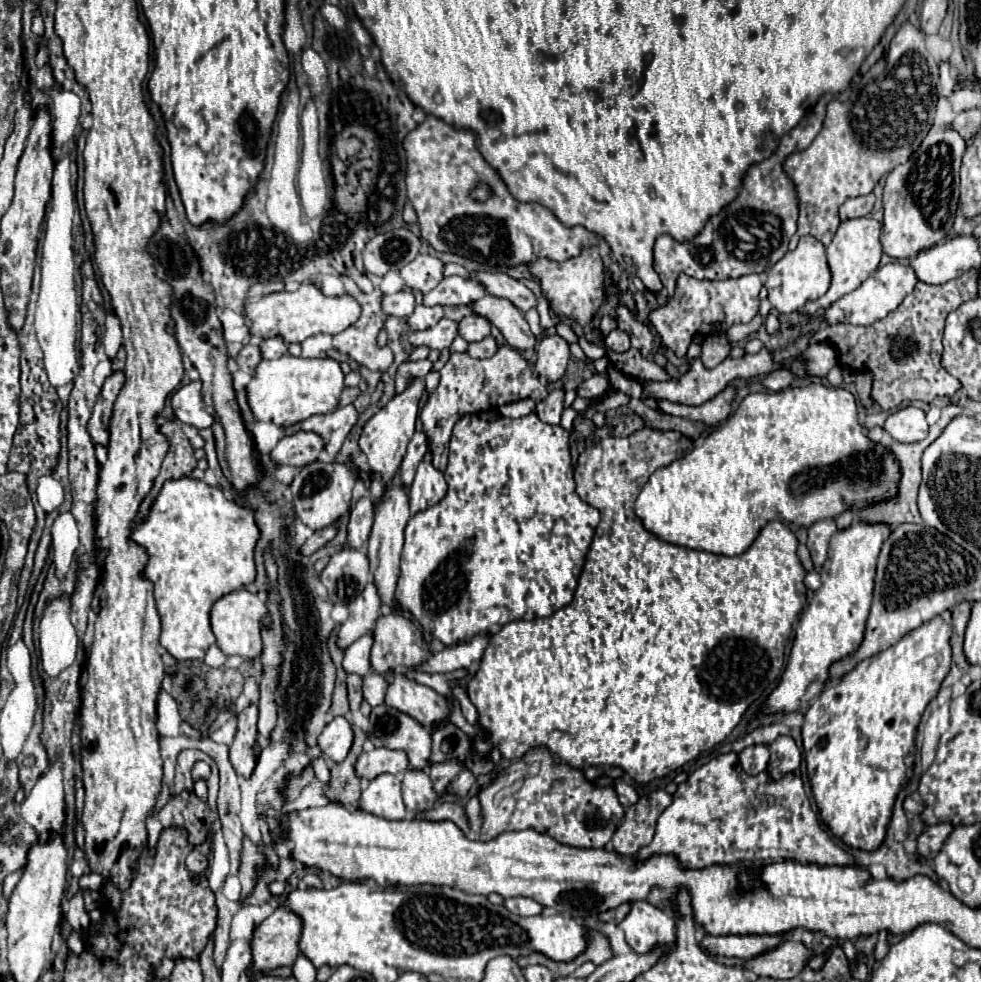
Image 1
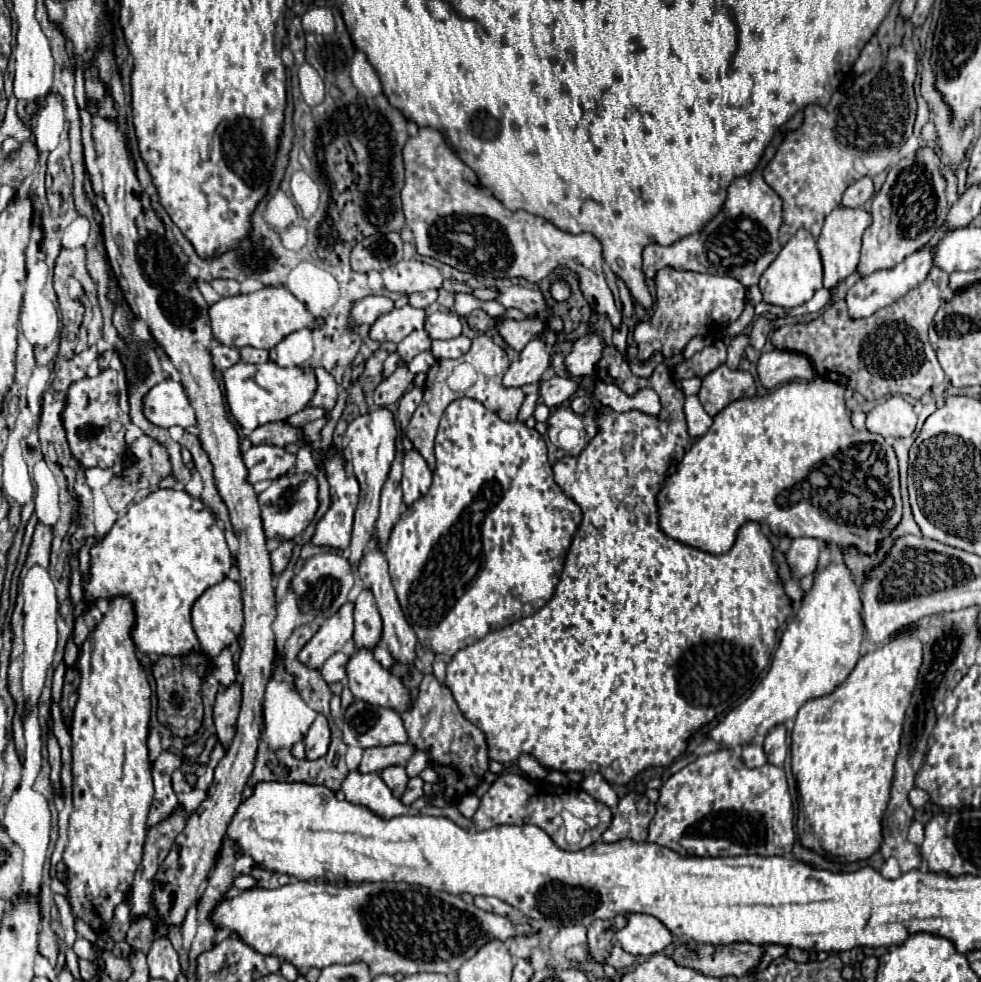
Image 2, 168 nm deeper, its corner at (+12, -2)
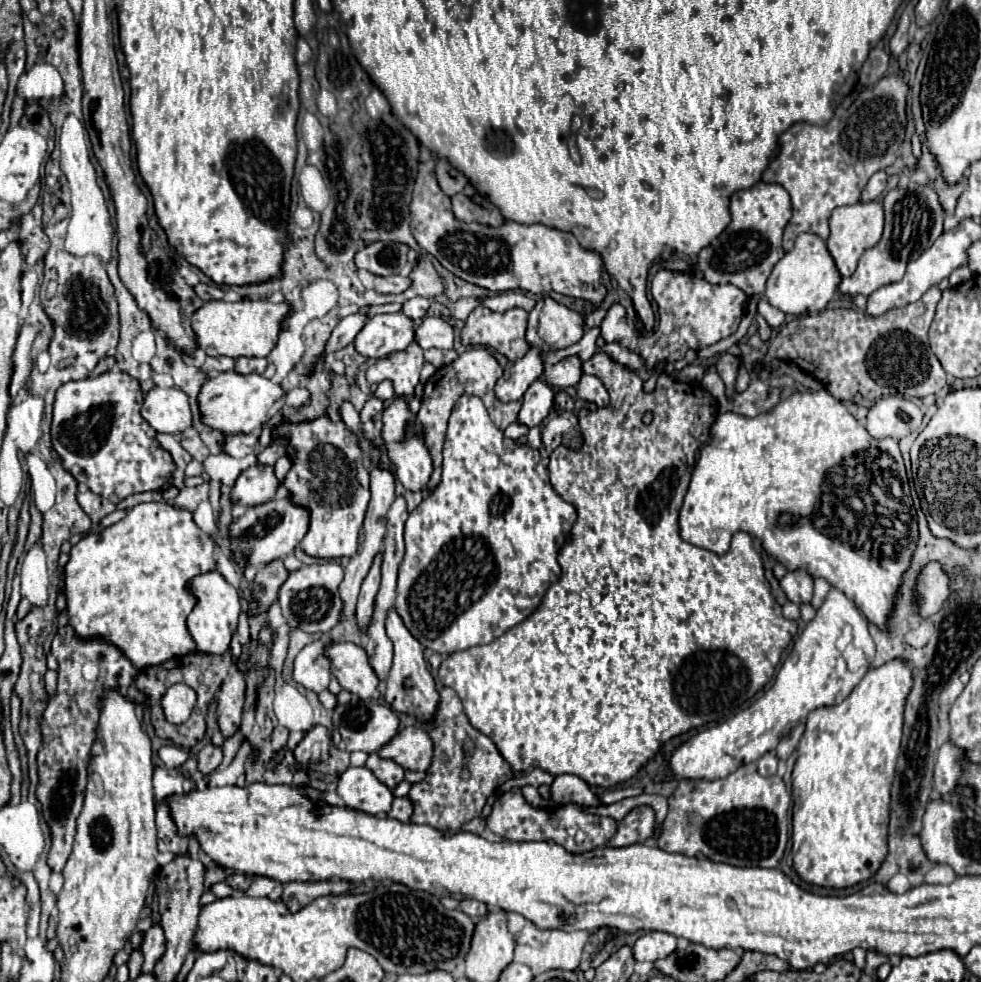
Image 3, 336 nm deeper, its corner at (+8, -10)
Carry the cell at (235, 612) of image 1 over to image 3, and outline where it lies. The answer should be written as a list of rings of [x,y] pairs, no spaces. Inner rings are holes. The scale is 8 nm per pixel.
[[[216,570],[194,576],[188,582],[188,588],[196,598],[196,604],[188,614],[186,626],[192,640],[196,642],[196,650],[202,654],[224,654],[230,646],[230,638],[238,626],[238,614],[242,610],[236,588],[230,586]]]

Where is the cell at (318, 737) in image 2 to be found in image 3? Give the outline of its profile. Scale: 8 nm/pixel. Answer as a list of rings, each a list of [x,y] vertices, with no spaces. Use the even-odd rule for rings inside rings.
[[[312,726],[304,738],[298,742],[298,746],[294,748],[294,756],[300,764],[310,764],[306,758],[310,758],[310,754],[314,756],[314,760],[326,760],[328,758],[328,750],[330,750],[330,734],[328,728],[324,726]]]

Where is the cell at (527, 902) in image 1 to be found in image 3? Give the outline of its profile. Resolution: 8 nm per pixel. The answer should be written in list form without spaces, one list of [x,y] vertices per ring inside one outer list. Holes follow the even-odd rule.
[[[464,898],[464,900],[460,900],[460,906],[458,906],[464,914],[468,914],[472,920],[476,920],[476,918],[482,918],[486,912],[488,912],[488,906],[486,904],[482,904],[482,902],[478,902],[478,900],[470,900],[470,898]]]

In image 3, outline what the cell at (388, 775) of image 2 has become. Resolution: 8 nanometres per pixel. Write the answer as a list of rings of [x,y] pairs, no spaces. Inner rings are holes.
[[[376,752],[374,754],[368,754],[368,760],[364,764],[368,770],[372,770],[372,774],[382,782],[386,784],[388,788],[394,788],[398,782],[404,780],[404,768],[398,766],[396,762],[390,762],[390,760],[384,760],[380,758]]]

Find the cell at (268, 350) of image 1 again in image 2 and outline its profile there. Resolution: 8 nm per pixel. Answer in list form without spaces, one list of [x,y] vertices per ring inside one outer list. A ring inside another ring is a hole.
[[[244,346],[244,348],[240,348],[240,356],[242,356],[242,362],[266,362],[268,360],[268,350]]]

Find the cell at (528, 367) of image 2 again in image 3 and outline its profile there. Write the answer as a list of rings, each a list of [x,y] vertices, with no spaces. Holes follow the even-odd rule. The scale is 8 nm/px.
[[[532,346],[524,358],[520,358],[518,362],[514,362],[504,376],[496,382],[496,398],[500,402],[512,402],[512,400],[520,400],[522,394],[528,390],[530,382],[538,380],[542,376],[544,364],[540,358],[540,350],[536,346]]]

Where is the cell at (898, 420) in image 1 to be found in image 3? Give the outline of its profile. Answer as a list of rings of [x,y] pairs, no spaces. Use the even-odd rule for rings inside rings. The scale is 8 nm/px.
[[[888,396],[874,402],[868,410],[866,430],[874,438],[894,438],[900,440],[906,434],[914,432],[922,424],[922,410],[902,398],[902,396]]]

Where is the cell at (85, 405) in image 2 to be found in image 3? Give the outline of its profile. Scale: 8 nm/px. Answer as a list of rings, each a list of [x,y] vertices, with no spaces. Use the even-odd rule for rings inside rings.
[[[108,370],[94,378],[70,380],[56,390],[54,416],[50,426],[52,448],[58,452],[62,466],[78,480],[84,482],[94,494],[118,504],[130,494],[164,490],[172,482],[176,464],[168,450],[164,450],[154,436],[148,436],[150,424],[140,416],[140,406],[144,402],[144,392],[136,378],[126,372]]]

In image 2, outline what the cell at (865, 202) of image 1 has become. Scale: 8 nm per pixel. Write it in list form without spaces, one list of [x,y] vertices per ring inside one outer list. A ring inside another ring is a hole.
[[[860,178],[852,186],[848,186],[848,190],[844,192],[842,206],[846,206],[846,208],[860,208],[860,206],[864,206],[866,200],[872,198],[872,194],[874,194],[872,178]]]

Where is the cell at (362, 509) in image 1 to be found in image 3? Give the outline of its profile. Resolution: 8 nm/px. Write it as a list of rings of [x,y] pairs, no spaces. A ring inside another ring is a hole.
[[[340,414],[336,418],[322,416],[308,422],[284,422],[272,430],[272,440],[288,438],[286,456],[292,458],[292,468],[284,478],[284,486],[290,492],[290,500],[310,512],[310,526],[300,542],[300,548],[314,558],[340,558],[354,556],[358,550],[358,534],[370,502],[368,470],[364,466],[364,452],[358,446],[358,438],[346,428]]]

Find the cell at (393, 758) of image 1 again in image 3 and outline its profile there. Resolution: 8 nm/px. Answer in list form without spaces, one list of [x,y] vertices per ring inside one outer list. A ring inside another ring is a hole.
[[[418,726],[402,728],[388,744],[384,744],[378,754],[382,758],[398,762],[404,770],[426,772],[432,762],[434,744],[430,734]]]

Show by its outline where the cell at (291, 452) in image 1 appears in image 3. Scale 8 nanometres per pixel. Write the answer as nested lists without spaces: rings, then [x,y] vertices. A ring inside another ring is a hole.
[[[254,464],[238,476],[236,484],[232,486],[230,500],[236,506],[258,506],[272,500],[276,488],[278,480],[274,476],[274,468]]]

